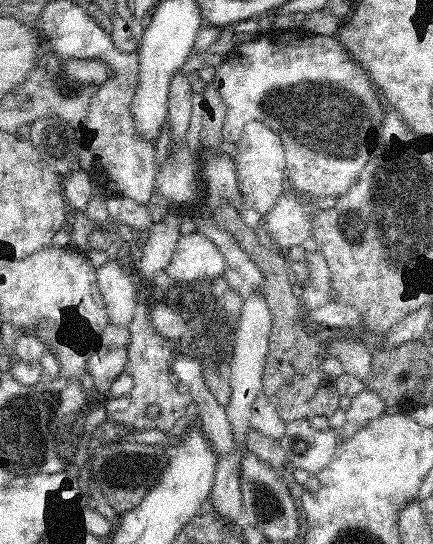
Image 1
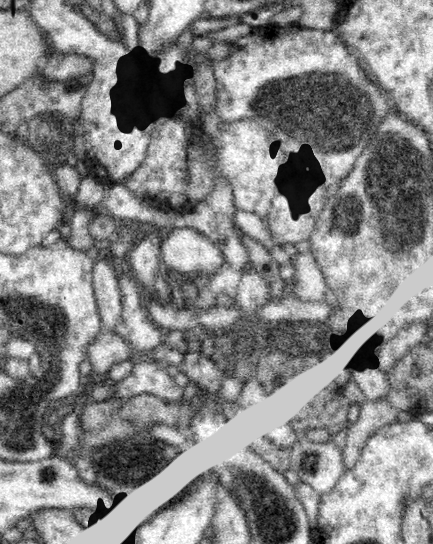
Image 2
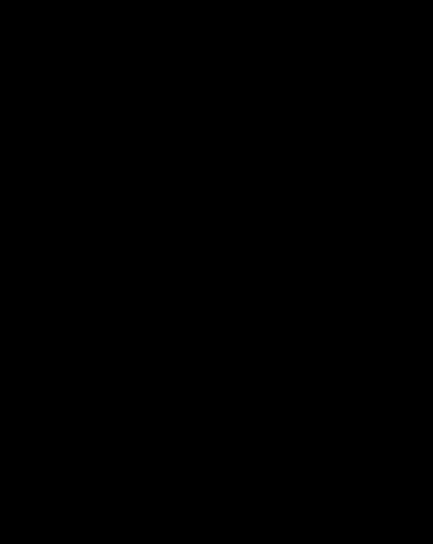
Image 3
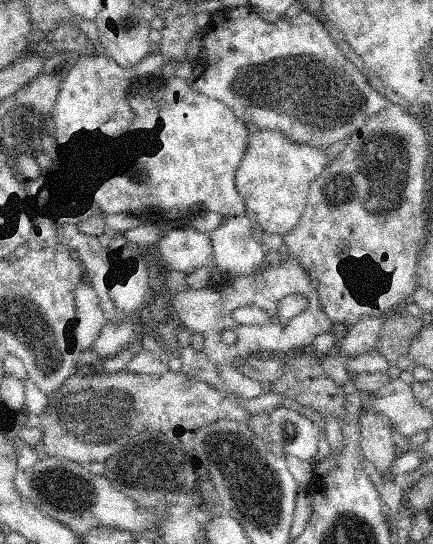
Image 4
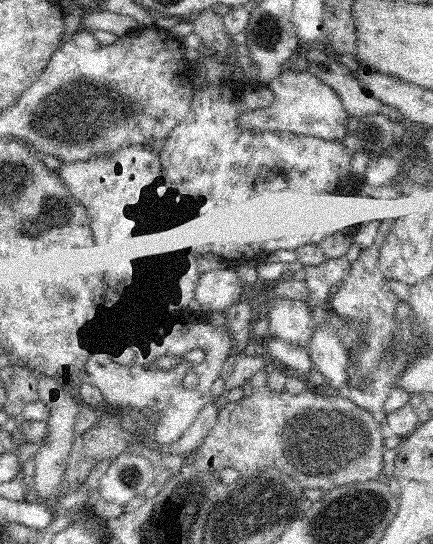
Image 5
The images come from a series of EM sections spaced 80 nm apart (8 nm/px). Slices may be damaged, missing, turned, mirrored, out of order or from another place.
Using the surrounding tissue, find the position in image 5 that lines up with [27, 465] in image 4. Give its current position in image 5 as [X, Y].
[392, 482]

